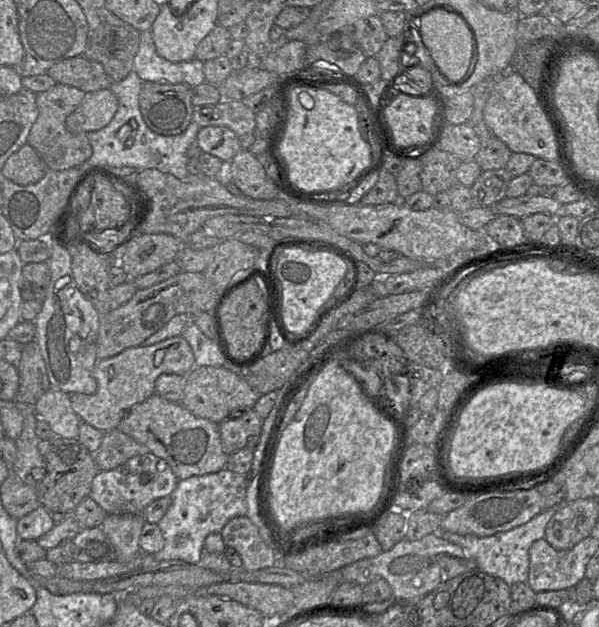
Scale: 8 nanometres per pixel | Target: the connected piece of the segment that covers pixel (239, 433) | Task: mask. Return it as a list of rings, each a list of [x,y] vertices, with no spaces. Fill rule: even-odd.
[[[254,409],[237,413],[219,423],[221,444],[227,455],[244,448],[248,438],[260,435],[262,419]]]

